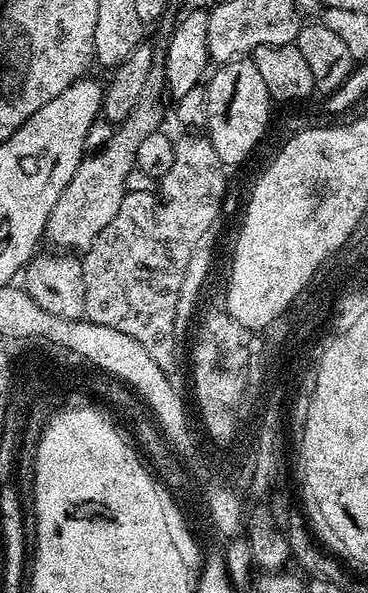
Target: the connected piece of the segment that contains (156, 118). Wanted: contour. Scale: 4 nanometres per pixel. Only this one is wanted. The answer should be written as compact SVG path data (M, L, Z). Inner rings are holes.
M156 61L149 69L149 77L145 81L145 89L141 89L141 98L137 105L125 117L125 121L114 128L115 131L108 141L107 147L100 151L84 154L81 165L77 165L77 173L73 173L69 185L61 197L57 197L57 205L53 205L53 213L47 218L45 232L46 242L51 242L55 249L62 249L67 253L82 253L113 221L117 209L121 209L121 201L127 195L127 178L131 171L136 170L135 158L143 147L143 142L163 123L163 107L159 102L165 96L165 80L163 78L163 64Z

